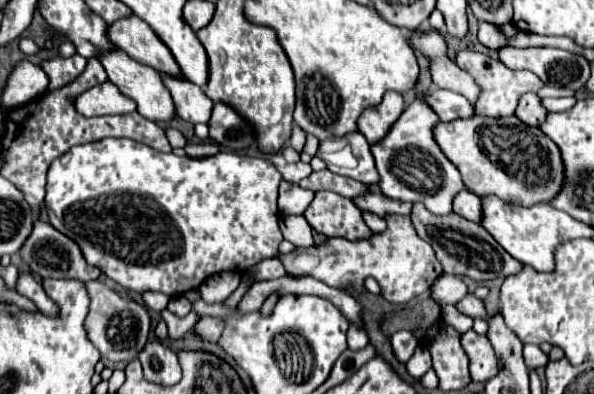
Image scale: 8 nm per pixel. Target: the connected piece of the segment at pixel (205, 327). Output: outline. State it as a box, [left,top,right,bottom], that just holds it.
[196,316,224,342]

